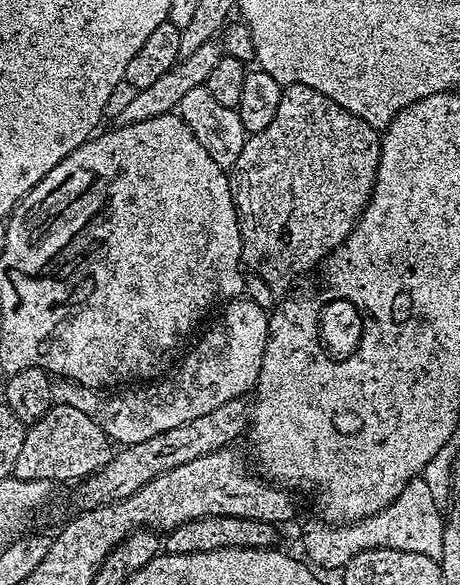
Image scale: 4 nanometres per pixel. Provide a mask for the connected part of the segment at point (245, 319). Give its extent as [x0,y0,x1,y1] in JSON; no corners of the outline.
[100,296,270,448]

